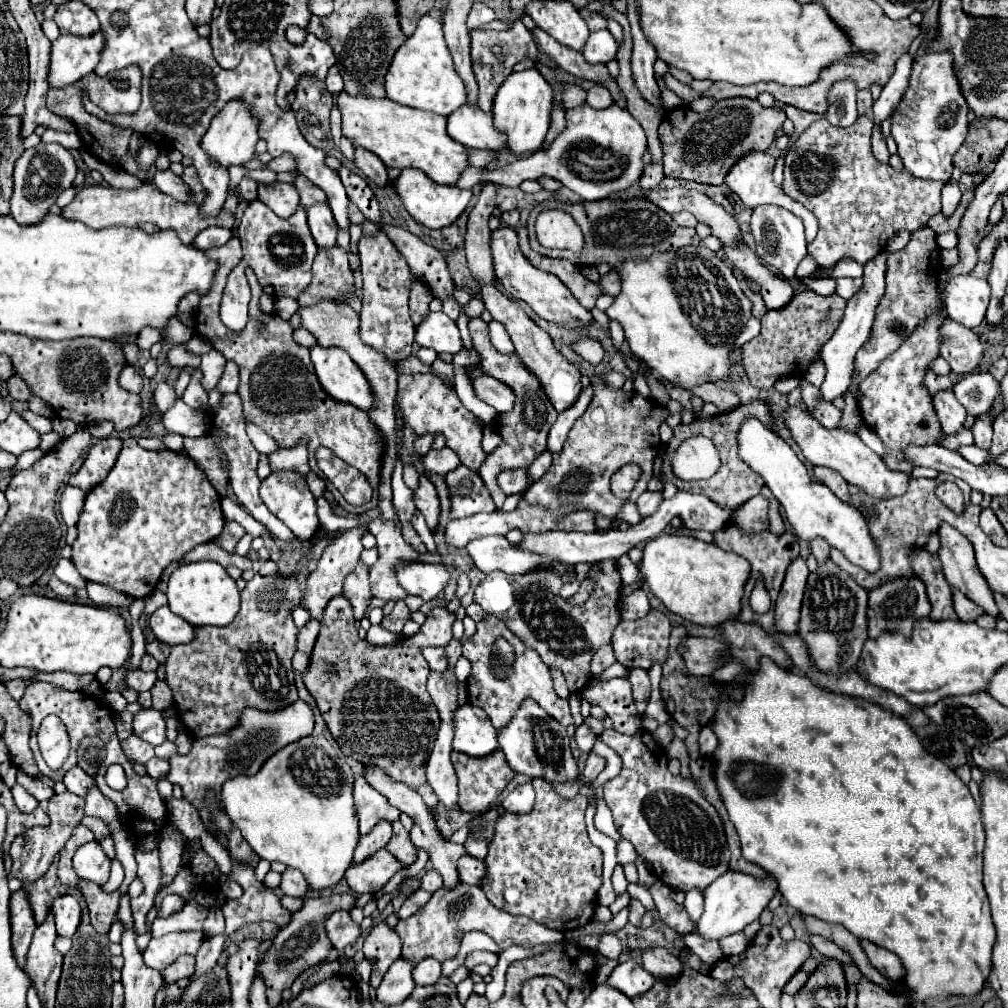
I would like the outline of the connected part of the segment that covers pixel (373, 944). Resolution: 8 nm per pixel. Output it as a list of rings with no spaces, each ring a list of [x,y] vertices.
[[[385,920],[373,924],[371,932],[365,938],[363,954],[377,960],[377,964],[373,966],[371,980],[369,980],[369,984],[373,988],[377,988],[381,984],[381,980],[383,980],[383,974],[401,956],[401,940],[399,940],[399,934],[395,934],[395,930],[389,928]]]

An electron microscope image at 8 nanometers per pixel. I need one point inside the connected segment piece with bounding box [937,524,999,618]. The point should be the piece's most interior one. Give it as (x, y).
(956, 555)

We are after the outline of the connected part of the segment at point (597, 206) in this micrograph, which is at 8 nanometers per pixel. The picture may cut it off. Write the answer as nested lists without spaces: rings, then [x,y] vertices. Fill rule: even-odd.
[[[633,198],[633,200],[599,200],[599,202],[579,202],[579,204],[569,204],[569,202],[541,202],[537,204],[530,213],[527,220],[529,228],[530,246],[543,254],[543,256],[553,256],[553,258],[569,258],[573,264],[579,266],[579,258],[587,262],[587,266],[597,264],[597,262],[607,262],[609,266],[615,268],[615,262],[621,262],[623,258],[637,258],[639,254],[653,254],[655,250],[677,250],[681,246],[697,246],[701,244],[699,234],[695,228],[683,228],[673,222],[673,218],[655,208],[651,202],[643,198]],[[549,208],[561,208],[563,212],[569,212],[577,226],[583,230],[585,236],[585,248],[579,254],[573,254],[567,249],[548,249],[540,245],[536,238],[535,222],[541,210]]]

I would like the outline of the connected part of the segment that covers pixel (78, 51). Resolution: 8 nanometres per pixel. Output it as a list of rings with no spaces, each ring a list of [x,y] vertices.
[[[97,30],[91,36],[73,36],[73,34],[59,36],[51,48],[49,84],[61,88],[93,72],[97,62],[101,60],[105,42],[107,40],[101,30]]]

